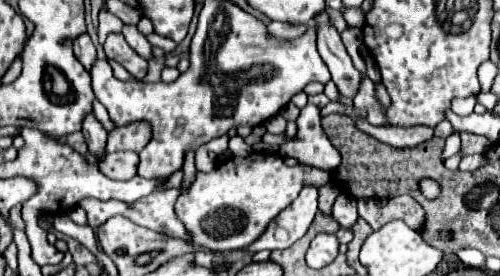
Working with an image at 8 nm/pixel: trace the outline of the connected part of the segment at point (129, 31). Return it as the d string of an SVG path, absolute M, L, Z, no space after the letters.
M123 26L123 36L125 36L125 40L129 42L129 46L131 46L139 56L143 56L145 60L151 60L151 58L153 58L151 44L149 44L147 38L137 30L137 26Z

